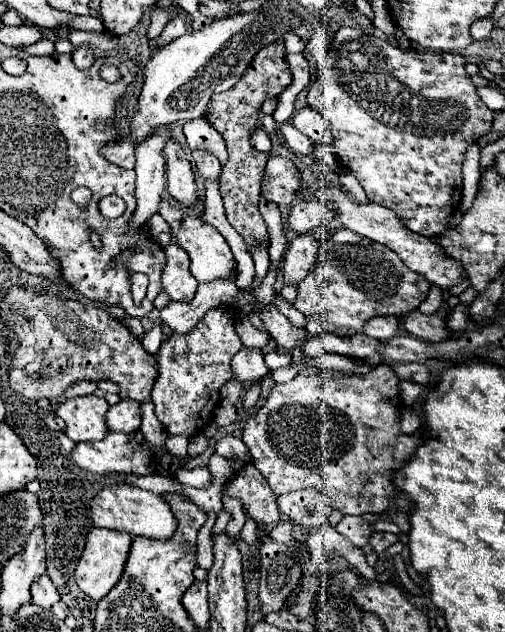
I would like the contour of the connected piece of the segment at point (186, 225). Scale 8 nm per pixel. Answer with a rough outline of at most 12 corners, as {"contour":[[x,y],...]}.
{"contour":[[171,206],[159,214],[189,254],[197,282],[227,278],[235,268],[215,226]]}

